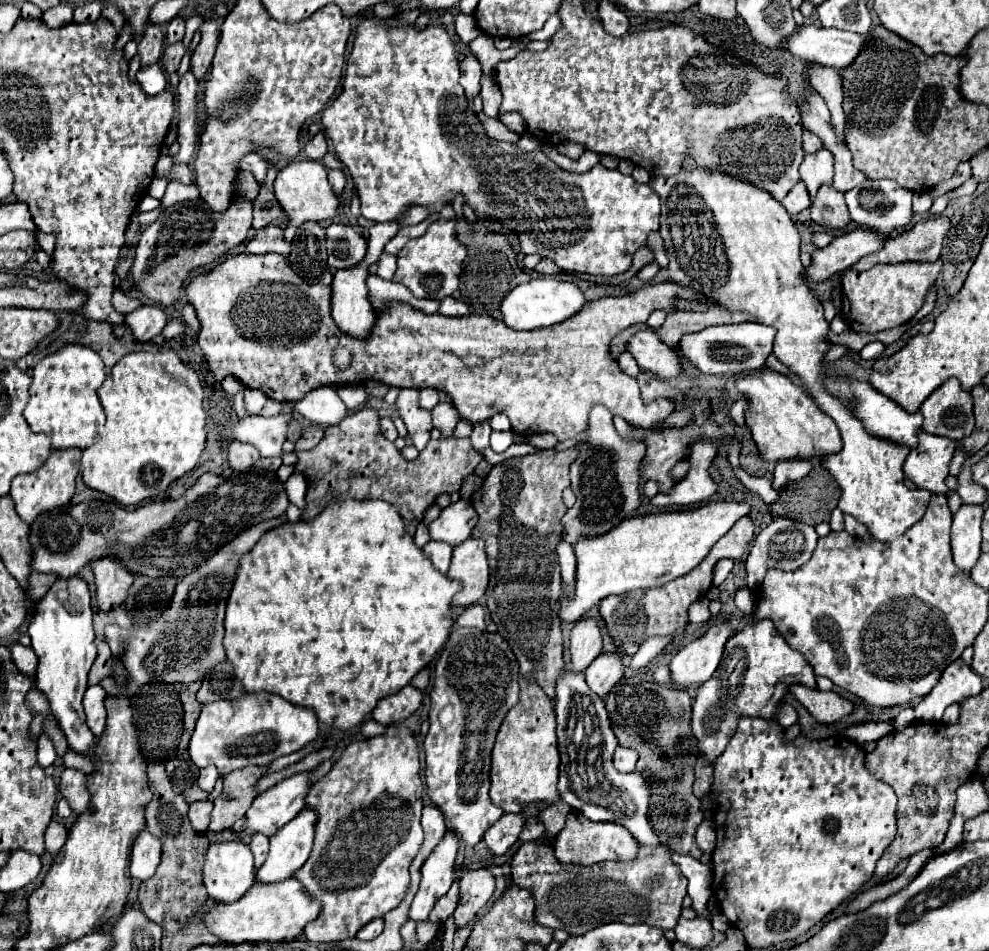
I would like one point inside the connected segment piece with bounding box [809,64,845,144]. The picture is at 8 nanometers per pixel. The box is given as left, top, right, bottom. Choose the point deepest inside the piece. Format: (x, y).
(827, 81)

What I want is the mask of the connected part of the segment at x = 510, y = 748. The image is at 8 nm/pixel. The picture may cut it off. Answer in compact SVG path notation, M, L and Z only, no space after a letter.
M521 680L519 702L505 716L491 754L491 802L505 812L519 812L529 802L557 802L559 752L555 736L555 710L547 694L535 684Z

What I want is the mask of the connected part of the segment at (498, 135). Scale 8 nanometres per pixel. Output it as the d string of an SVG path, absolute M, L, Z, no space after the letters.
M481 116L481 122L483 122L483 128L485 128L485 134L493 140L501 140L501 142L511 142L511 144L517 144L519 142L519 134L507 130L499 118L489 118L489 116Z

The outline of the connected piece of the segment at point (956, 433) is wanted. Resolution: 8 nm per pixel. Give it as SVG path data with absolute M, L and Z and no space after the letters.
M955 378L941 384L923 404L923 430L935 436L945 436L951 440L963 440L973 432L973 400Z

